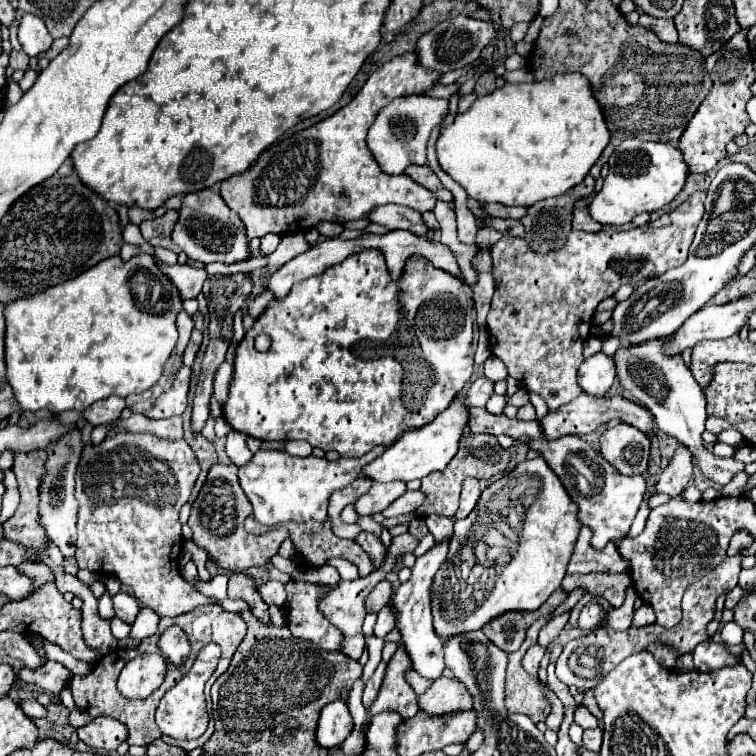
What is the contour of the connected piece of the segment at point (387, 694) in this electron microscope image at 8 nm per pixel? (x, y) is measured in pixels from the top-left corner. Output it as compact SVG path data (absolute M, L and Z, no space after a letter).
M400 644L392 660L388 662L380 694L376 702L370 706L370 716L378 714L380 710L396 710L402 714L404 720L408 720L418 712L416 708L418 696L414 694L412 686L406 680L406 672L410 670L412 670L412 660L408 658L404 644Z

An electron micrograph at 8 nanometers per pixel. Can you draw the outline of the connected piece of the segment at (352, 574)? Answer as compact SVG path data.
M332 558L332 560L328 560L328 564L330 564L330 566L334 566L334 568L340 572L340 578L342 580L351 581L359 577L359 572L356 570L356 566L354 566L354 564L350 564L348 560L342 560L342 558Z

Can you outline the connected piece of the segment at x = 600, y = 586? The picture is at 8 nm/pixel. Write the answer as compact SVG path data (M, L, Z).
M566 574L560 588L572 592L578 586L584 586L588 594L604 596L612 606L620 606L624 602L626 588L632 586L632 582L628 576L622 574Z

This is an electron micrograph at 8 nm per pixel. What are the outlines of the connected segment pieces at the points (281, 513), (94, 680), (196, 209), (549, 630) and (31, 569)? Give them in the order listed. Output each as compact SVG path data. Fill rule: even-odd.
M376 446L360 458L338 458L334 462L316 456L290 456L284 450L258 450L248 464L240 468L240 486L248 496L254 518L262 526L280 526L284 522L324 522L328 514L328 498L332 492L352 484L362 468L378 458L386 448Z
M116 650L112 654L106 654L104 658L100 658L96 662L96 666L92 666L92 670L88 672L88 676L74 676L72 678L72 694L74 694L74 702L76 706L90 714L92 718L98 718L98 716L112 716L120 722L124 722L130 730L130 736L128 736L128 744L138 744L138 746L148 746L152 740L156 738L162 738L164 742L168 744L178 744L182 746L184 750L194 750L196 746L202 746L208 736L212 734L212 730L208 730L204 736L196 738L196 740L174 740L174 738L168 738L166 734L160 734L160 728L156 726L154 722L154 712L156 712L156 694L144 698L144 700L128 700L124 696L120 696L120 692L116 690L116 678L120 674L120 670L124 668L124 664L130 662L130 650L120 650L118 652L118 658L116 658Z
M204 188L198 192L190 192L182 198L180 218L174 224L172 240L182 248L182 252L188 254L188 258L210 264L210 262L224 262L224 264L236 264L250 258L248 248L248 236L244 230L244 224L240 218L236 218L236 212L232 212L222 196L212 190Z
M569 613L560 615L555 619L551 620L547 626L544 626L539 632L539 638L537 643L542 647L547 647L551 643L552 639L556 639L558 634L564 628L569 621Z
M22 563L17 566L20 572L28 574L30 578L34 578L34 590L39 588L42 584L47 582L54 582L54 573L50 567L44 563Z

